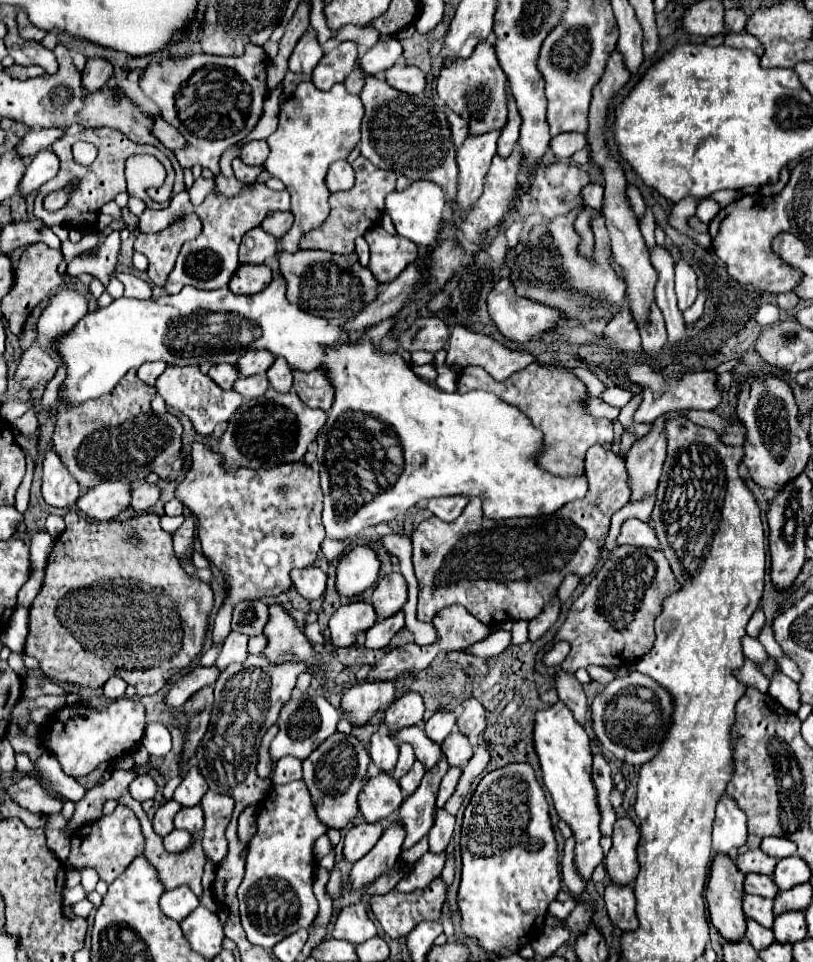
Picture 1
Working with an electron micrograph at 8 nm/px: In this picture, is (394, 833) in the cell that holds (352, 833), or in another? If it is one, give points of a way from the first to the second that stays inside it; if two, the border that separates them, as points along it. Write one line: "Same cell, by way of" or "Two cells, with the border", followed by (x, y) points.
Two cells, with the border (353, 863), (363, 858), (377, 844), (379, 838), (383, 835), (385, 824)

